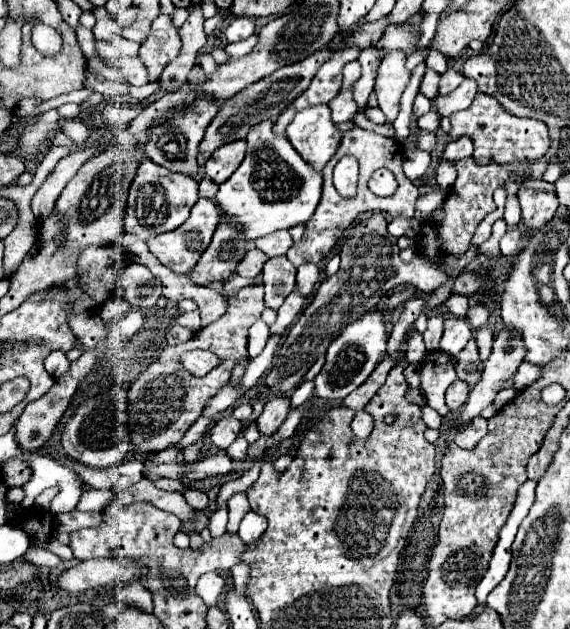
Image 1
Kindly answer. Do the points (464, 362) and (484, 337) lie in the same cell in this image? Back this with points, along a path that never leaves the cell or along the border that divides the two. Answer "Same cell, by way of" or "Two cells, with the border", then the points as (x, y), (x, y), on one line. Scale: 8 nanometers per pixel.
Two cells, with the border (473, 337), (475, 338), (480, 353), (481, 361), (484, 362)

